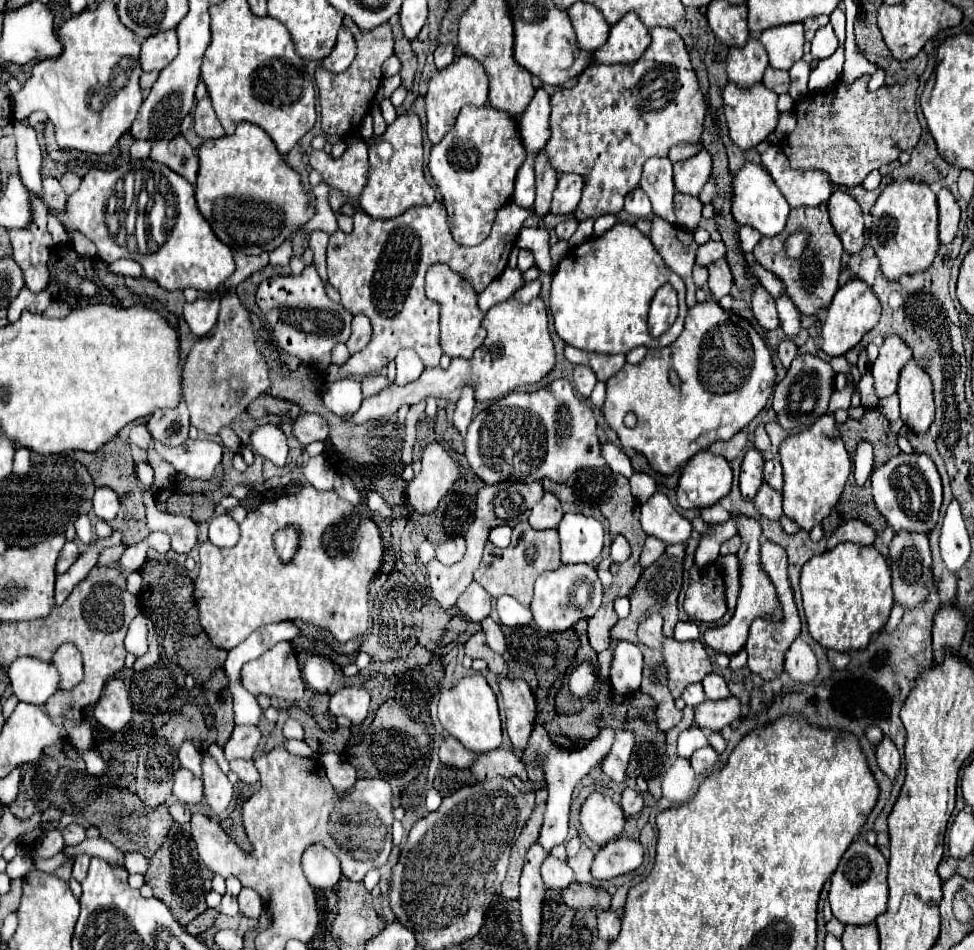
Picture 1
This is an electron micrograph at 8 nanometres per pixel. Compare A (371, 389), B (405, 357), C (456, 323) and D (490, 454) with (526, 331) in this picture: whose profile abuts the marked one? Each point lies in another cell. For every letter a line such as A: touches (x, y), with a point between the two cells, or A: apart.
A: touches (377, 393)
B: touches (411, 382)
C: touches (476, 348)
D: touches (498, 398)

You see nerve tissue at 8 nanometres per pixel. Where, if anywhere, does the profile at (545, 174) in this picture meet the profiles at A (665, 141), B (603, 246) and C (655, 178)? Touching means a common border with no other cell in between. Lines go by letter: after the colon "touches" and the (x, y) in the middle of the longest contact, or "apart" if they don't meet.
A: touches (550, 163)
B: apart
C: apart

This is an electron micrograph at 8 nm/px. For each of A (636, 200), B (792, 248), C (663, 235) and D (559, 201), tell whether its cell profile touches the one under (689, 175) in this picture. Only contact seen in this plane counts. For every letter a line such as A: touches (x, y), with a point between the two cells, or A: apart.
A: apart
B: apart
C: apart
D: apart

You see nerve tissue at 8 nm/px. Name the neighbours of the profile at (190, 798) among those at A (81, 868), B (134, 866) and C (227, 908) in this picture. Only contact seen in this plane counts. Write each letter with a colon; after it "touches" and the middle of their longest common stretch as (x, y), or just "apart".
A: apart
B: apart
C: apart

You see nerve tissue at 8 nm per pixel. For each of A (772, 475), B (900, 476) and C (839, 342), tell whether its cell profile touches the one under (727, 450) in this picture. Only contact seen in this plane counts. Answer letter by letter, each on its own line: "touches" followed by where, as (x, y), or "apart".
A: apart
B: apart
C: apart

